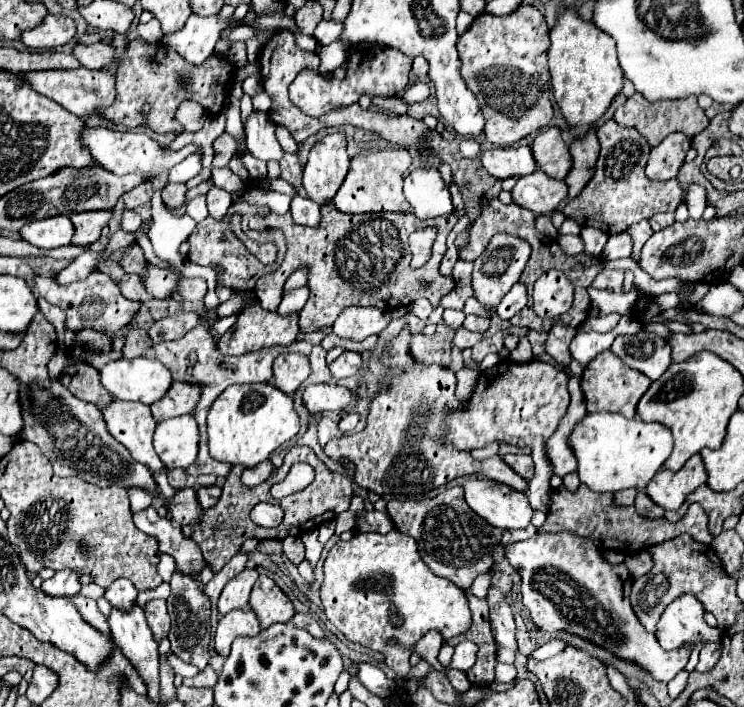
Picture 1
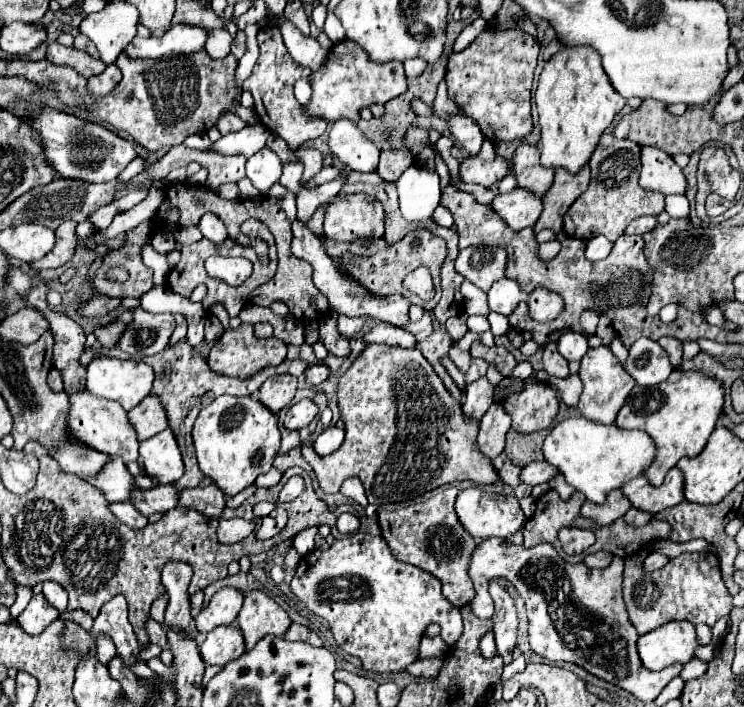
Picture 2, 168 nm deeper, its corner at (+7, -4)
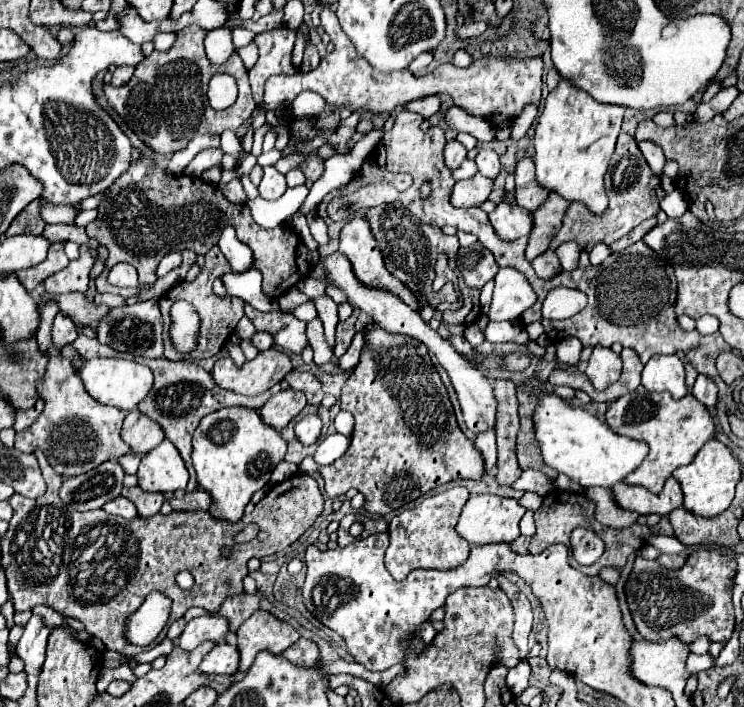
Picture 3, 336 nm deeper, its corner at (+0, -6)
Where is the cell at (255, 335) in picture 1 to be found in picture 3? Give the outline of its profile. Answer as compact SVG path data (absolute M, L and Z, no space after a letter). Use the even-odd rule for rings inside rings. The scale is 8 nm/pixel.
M269 349L259 353L257 359L247 361L241 369L235 367L231 357L221 357L211 375L219 387L255 397L279 383L291 369L293 367L287 353Z

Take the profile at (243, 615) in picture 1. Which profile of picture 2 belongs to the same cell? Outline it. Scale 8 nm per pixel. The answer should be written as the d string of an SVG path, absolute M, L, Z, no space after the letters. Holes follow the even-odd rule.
M220 625L206 635L200 655L206 665L224 665L244 653L244 635L236 625Z

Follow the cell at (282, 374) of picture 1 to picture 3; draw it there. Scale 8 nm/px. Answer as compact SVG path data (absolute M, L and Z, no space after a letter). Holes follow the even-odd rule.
M285 389L277 395L273 395L259 411L263 423L267 423L269 427L275 427L275 429L283 429L295 415L301 413L301 409L307 405L307 399L303 393L299 391L291 391L291 389Z

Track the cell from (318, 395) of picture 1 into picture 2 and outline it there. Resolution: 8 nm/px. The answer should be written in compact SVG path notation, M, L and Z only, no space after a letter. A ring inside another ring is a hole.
M302 399L298 403L294 403L288 413L286 413L286 419L284 419L284 425L288 429L300 429L300 427L306 427L310 425L310 421L318 415L318 405L310 399Z

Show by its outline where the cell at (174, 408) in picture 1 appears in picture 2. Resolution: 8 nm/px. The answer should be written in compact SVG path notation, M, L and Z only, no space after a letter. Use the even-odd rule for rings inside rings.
M148 395L140 405L136 405L130 413L128 419L132 421L138 439L144 441L168 427L168 415L164 411L164 403L158 395Z

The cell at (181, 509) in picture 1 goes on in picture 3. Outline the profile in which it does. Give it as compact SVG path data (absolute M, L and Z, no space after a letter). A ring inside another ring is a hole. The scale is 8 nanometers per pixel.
M131 487L131 489L123 489L121 491L123 497L127 497L131 503L135 503L137 513L141 517L153 517L159 513L161 505L163 505L163 495L159 493L147 493L139 487Z

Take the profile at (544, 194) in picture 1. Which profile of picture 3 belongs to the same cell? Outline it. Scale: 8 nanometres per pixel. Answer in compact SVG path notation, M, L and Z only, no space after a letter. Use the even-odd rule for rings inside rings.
M499 203L497 209L489 213L489 221L503 241L515 241L531 231L531 213L523 211L517 203L511 203L511 207Z

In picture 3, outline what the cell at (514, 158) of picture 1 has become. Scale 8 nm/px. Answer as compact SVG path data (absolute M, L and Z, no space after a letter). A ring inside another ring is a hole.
M479 173L471 179L457 181L451 189L451 205L455 205L455 207L479 207L483 201L487 201L491 187L493 187L493 181L485 179Z

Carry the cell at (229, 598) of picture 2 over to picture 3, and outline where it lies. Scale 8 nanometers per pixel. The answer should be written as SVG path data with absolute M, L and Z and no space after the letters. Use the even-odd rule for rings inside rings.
M209 615L209 617L197 617L191 619L183 631L183 635L179 637L179 647L183 651L191 651L197 645L201 645L203 641L211 639L211 641L221 641L227 635L227 621L219 615Z

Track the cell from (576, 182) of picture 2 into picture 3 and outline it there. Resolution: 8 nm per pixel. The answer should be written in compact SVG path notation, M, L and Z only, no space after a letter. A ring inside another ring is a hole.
M549 195L547 201L533 213L533 229L529 233L529 243L525 249L527 261L533 261L537 255L549 249L549 241L553 239L555 231L559 231L567 207L569 203L563 203L559 195Z

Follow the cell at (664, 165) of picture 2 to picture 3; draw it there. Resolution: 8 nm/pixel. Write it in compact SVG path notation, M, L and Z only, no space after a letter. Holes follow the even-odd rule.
M641 141L641 143L639 143L639 149L641 149L643 157L647 159L649 167L653 169L653 173L655 173L655 175L663 175L663 173L661 173L661 171L663 171L663 165L665 165L663 149L661 149L657 143L653 143L653 141Z

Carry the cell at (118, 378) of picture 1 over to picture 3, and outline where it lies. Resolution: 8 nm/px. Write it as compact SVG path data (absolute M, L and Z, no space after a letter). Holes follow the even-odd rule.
M87 359L79 369L79 377L87 393L95 401L123 411L133 411L139 405L139 401L147 395L147 391L151 391L151 383L153 383L151 369L131 359Z

